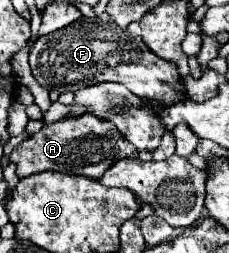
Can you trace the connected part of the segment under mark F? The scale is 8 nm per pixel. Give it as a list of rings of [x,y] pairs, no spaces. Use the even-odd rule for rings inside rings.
[[[81,17],[57,33],[39,37],[29,53],[29,65],[35,81],[47,91],[57,89],[65,93],[101,81],[117,81],[125,83],[125,87],[141,99],[157,101],[161,107],[189,99],[185,85],[181,85],[177,65],[149,51],[141,37],[133,37],[127,29],[101,17]]]

